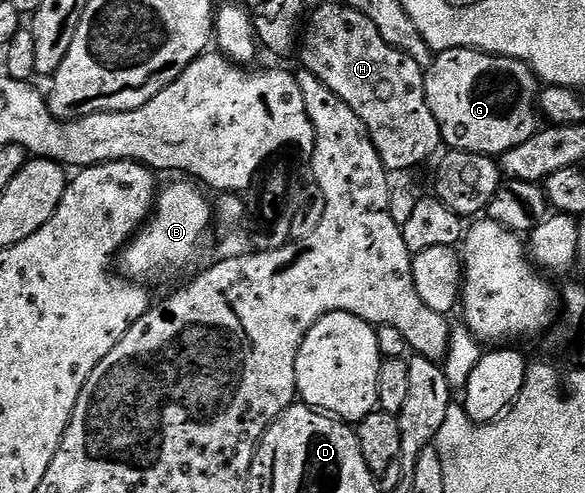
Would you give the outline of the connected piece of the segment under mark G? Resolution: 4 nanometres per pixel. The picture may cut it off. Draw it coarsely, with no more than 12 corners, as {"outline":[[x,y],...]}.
{"outline":[[440,51],[425,70],[449,150],[500,156],[539,129],[530,66]]}

